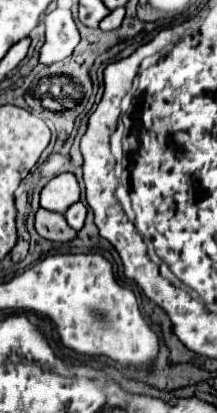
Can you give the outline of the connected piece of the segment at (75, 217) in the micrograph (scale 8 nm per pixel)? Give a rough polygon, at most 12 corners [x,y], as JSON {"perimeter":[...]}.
{"perimeter":[[78,203],[70,205],[64,213],[68,225],[80,231],[86,219],[86,207]]}

